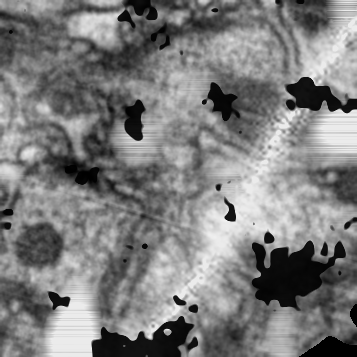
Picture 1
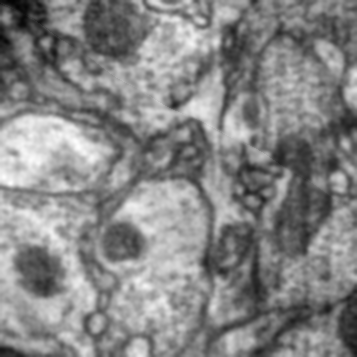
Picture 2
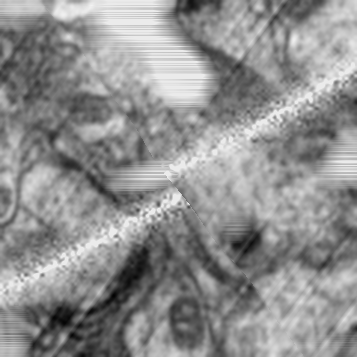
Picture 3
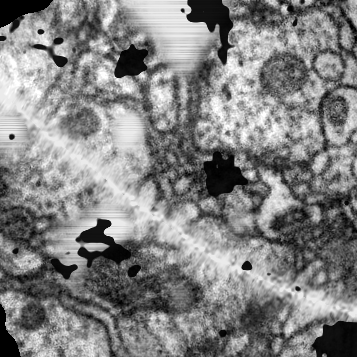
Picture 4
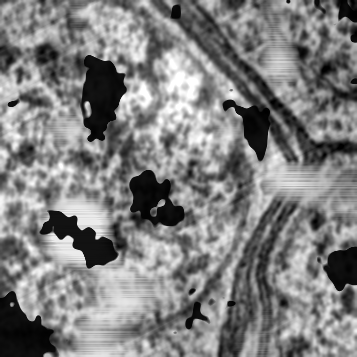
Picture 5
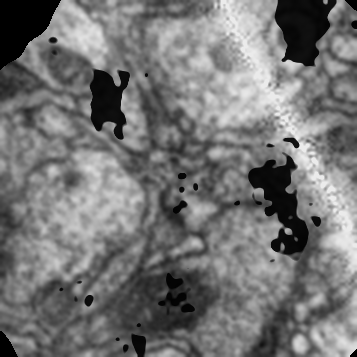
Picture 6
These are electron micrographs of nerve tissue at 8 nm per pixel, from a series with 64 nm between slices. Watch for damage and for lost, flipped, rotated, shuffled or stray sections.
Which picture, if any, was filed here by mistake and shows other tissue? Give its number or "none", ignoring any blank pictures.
5

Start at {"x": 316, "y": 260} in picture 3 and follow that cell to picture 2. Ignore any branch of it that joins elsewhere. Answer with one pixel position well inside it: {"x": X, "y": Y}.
{"x": 96, "y": 324}

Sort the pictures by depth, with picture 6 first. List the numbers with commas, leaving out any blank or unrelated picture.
6, 1, 4, 3, 2

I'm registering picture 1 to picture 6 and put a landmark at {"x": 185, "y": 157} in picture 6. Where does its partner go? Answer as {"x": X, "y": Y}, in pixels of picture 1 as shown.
{"x": 149, "y": 206}

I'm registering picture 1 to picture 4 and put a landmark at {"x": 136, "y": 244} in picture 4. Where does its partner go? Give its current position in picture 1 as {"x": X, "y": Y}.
{"x": 242, "y": 144}

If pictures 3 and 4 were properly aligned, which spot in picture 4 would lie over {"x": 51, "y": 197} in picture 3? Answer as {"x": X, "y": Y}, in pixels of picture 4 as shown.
{"x": 291, "y": 132}

